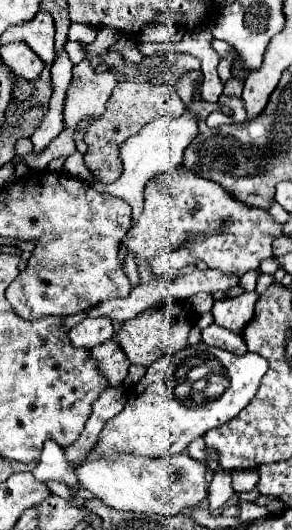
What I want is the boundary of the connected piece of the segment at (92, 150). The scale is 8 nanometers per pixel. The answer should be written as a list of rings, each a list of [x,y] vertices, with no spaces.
[[[120,81],[114,87],[112,97],[106,101],[106,111],[100,117],[94,117],[86,127],[84,133],[84,141],[88,145],[84,157],[86,167],[98,173],[102,183],[114,183],[122,173],[122,159],[118,157],[118,149],[122,147],[122,141],[126,141],[126,137],[132,137],[144,125],[148,125],[158,117],[168,117],[168,115],[180,117],[182,113],[184,113],[184,103],[172,85],[164,85],[164,83],[154,85],[150,81],[140,81],[140,83]]]

